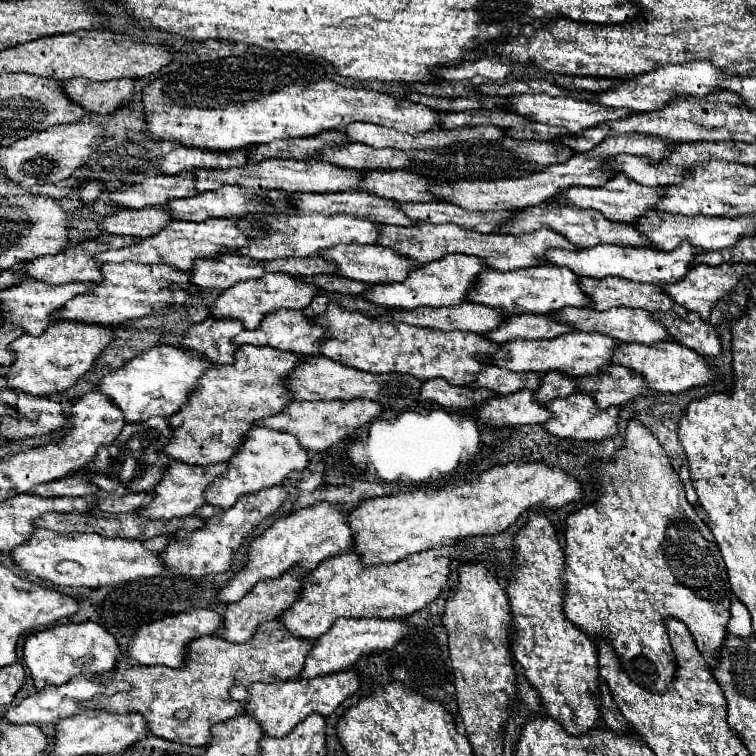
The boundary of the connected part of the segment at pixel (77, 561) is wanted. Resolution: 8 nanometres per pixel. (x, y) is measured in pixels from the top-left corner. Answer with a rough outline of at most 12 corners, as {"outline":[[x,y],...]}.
{"outline":[[35,530],[9,556],[57,586],[165,572],[139,540]]}

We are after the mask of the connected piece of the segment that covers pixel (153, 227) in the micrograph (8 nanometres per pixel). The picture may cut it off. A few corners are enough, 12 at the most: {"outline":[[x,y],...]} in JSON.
{"outline":[[163,208],[117,210],[105,234],[145,238],[171,222]]}

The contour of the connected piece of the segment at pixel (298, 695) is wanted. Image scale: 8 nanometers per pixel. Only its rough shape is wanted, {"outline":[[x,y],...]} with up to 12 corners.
{"outline":[[357,672],[255,682],[229,696],[283,738],[311,712],[333,714]]}

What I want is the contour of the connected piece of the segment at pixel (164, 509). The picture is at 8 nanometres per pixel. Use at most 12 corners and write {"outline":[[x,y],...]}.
{"outline":[[171,460],[137,514],[153,520],[189,516],[227,464]]}

